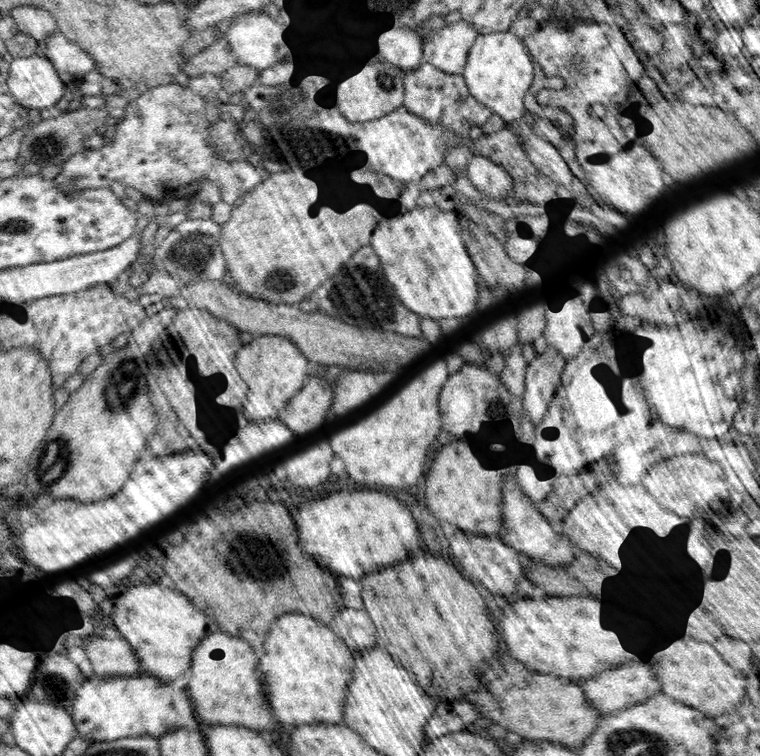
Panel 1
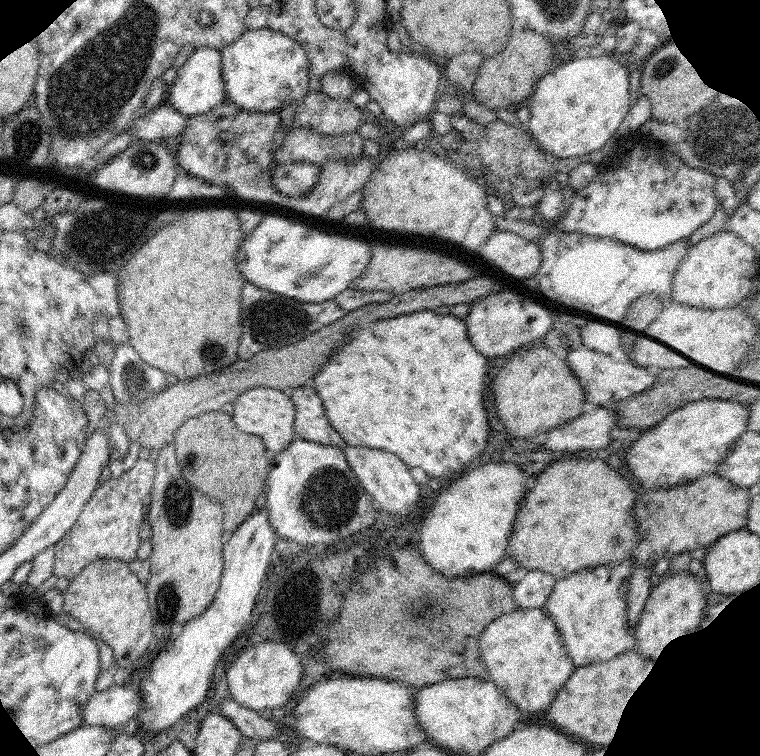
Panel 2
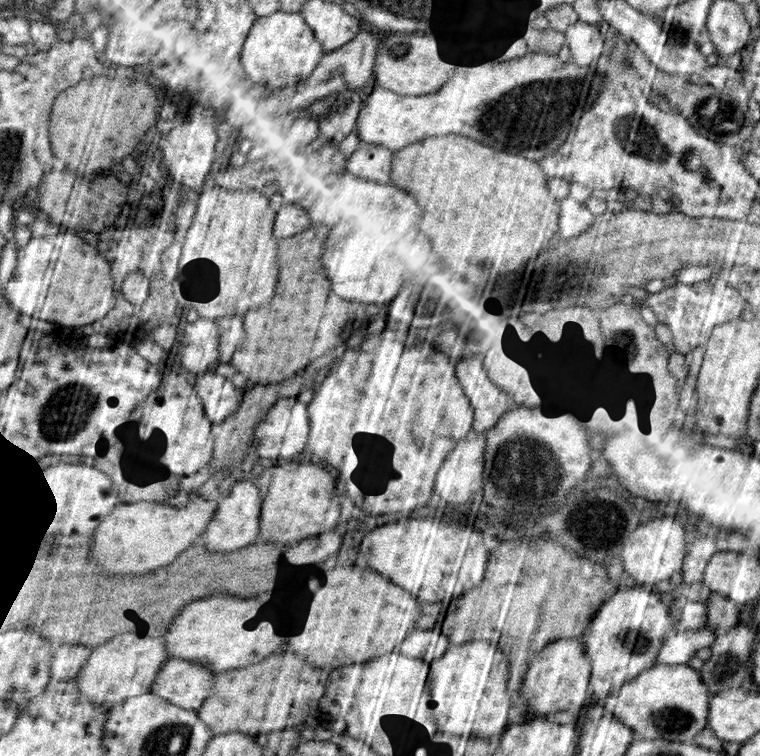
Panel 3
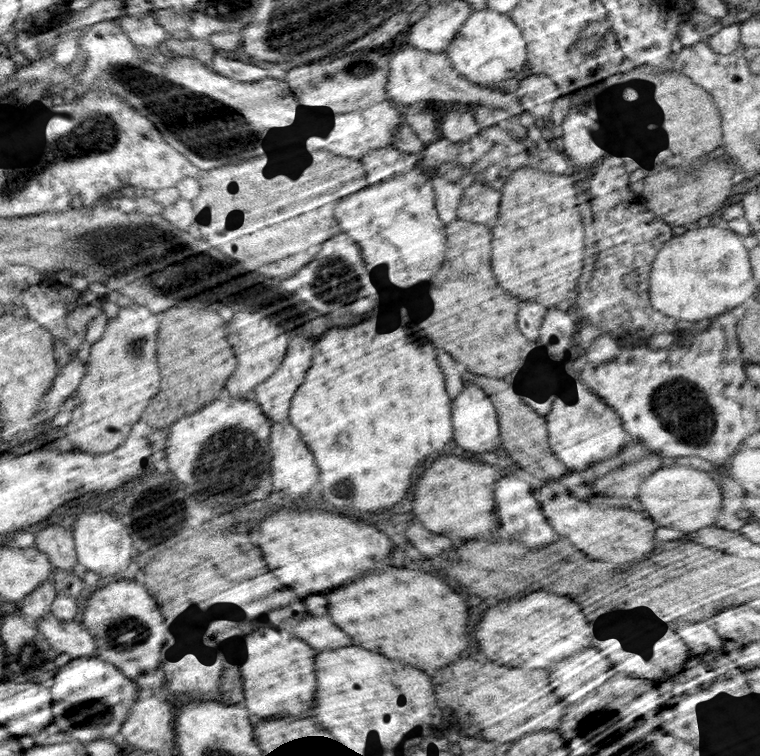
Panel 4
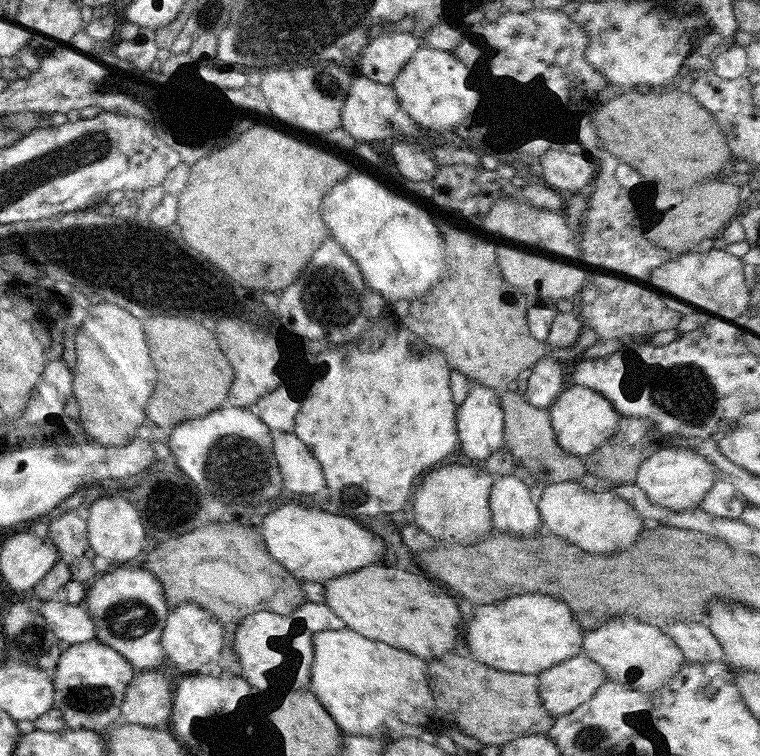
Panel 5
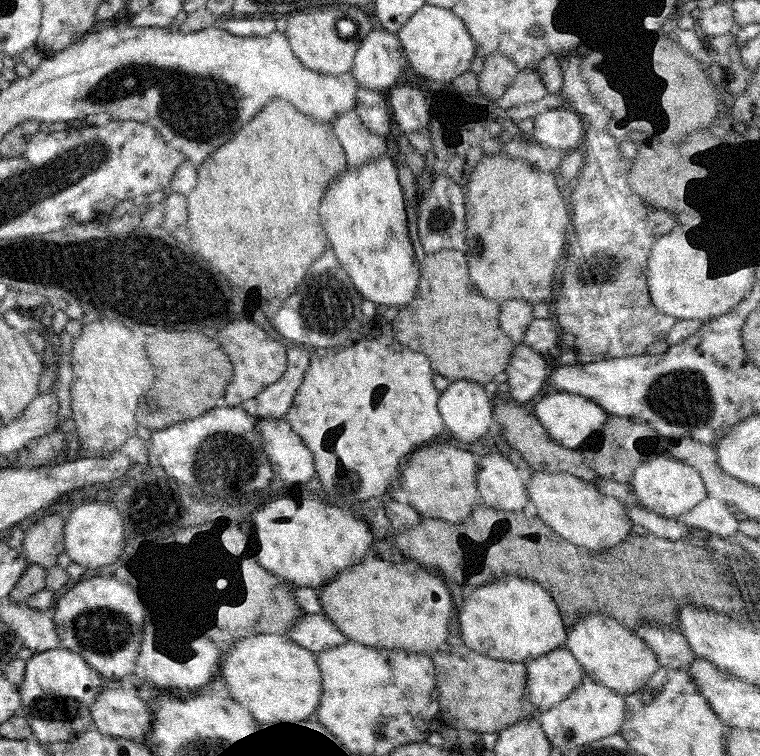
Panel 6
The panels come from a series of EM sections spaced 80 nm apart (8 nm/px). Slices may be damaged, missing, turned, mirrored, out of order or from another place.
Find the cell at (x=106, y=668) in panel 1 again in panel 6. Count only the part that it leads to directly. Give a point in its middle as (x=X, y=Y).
(x=34, y=626)

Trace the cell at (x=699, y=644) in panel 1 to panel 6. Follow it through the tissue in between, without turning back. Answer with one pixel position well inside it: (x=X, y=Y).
(x=606, y=653)

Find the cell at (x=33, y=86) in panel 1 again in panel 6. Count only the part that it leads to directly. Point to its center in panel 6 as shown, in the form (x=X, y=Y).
(x=17, y=25)

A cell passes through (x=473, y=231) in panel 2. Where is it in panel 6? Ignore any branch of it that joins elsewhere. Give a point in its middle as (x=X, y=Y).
(x=512, y=223)

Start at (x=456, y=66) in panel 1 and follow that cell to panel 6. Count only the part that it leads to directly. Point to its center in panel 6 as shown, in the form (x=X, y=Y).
(x=393, y=3)

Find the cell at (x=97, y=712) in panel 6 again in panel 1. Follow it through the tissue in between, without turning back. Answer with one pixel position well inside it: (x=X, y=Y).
(x=186, y=755)

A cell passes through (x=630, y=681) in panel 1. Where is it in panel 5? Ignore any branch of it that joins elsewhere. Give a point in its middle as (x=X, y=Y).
(x=568, y=685)

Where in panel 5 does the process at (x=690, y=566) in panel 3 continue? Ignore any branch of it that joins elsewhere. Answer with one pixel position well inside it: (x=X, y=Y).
(x=69, y=532)

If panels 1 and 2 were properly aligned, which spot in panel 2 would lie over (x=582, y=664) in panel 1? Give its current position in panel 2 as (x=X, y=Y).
(x=718, y=457)

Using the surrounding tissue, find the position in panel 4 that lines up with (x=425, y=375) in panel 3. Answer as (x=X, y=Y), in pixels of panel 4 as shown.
(x=343, y=366)

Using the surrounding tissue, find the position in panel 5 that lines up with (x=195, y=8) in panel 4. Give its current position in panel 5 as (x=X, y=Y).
(x=186, y=23)

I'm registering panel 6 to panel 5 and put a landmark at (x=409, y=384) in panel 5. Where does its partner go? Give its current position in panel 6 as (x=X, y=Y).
(x=396, y=381)

